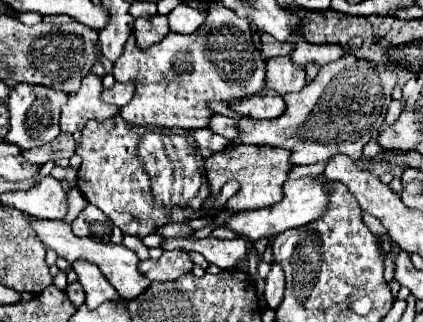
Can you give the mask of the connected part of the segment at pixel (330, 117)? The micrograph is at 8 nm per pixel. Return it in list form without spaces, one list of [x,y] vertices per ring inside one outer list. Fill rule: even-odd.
[[[345,53],[341,59],[321,67],[315,81],[307,83],[301,91],[285,95],[285,115],[281,119],[259,121],[243,117],[239,119],[241,139],[233,141],[245,145],[271,145],[271,147],[291,147],[293,165],[311,165],[317,161],[327,161],[333,155],[347,155],[351,159],[361,159],[363,147],[377,135],[385,123],[387,109],[393,101],[391,93],[399,77],[387,67],[377,67],[375,63],[357,59]]]

